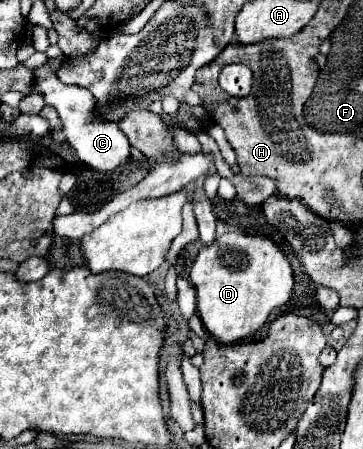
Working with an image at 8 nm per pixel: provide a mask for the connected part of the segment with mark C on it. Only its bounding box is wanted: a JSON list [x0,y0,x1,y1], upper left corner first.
[32,65,130,171]

